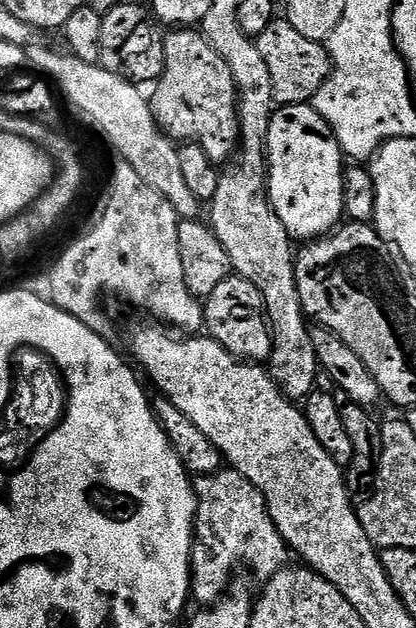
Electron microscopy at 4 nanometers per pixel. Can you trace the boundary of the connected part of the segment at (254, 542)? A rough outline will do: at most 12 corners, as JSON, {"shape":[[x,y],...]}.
{"shape":[[238,470],[193,482],[189,561],[198,607],[240,562],[260,580],[290,565],[263,492]]}

